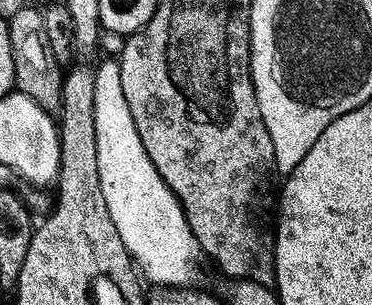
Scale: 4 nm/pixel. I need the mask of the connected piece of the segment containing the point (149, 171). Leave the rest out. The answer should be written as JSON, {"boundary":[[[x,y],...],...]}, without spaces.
{"boundary":[[[96,94],[94,137],[98,149],[98,177],[102,197],[106,197],[106,209],[110,209],[110,221],[114,221],[114,229],[118,229],[118,237],[122,237],[122,245],[132,256],[139,274],[145,280],[148,278],[156,287],[187,288],[195,284],[196,270],[200,267],[200,259],[202,260],[200,246],[186,221],[182,205],[174,197],[166,181],[162,181],[158,169],[154,169],[146,149],[142,149],[142,137],[138,137],[138,129],[134,129],[134,117],[130,117],[130,105],[126,105],[124,95]]]}

